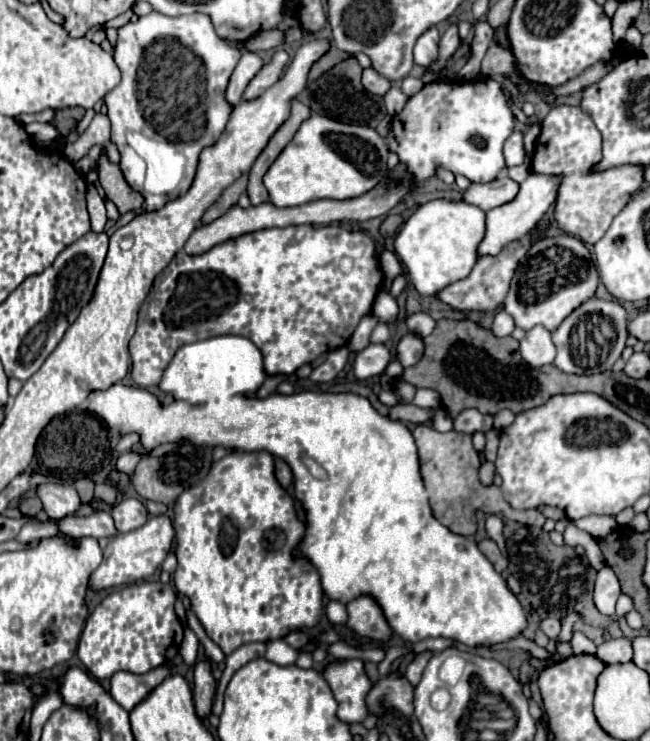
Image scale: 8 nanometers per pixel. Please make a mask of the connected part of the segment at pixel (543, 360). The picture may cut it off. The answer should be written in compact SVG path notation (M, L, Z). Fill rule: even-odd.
M535 325L523 337L519 351L521 351L521 357L531 367L543 367L543 365L553 363L555 345L551 341L551 331L547 331L543 325Z

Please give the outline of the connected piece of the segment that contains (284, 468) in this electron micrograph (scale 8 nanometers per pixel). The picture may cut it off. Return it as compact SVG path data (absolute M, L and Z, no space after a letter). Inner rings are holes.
M275 459L275 477L277 477L277 481L283 489L287 489L293 481L293 473L291 473L289 465L283 459Z

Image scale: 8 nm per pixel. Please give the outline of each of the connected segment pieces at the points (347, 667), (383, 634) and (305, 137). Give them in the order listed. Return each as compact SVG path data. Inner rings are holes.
M349 659L329 665L323 671L335 699L339 701L337 717L345 723L361 723L367 717L365 697L371 689L371 681L365 675L361 659Z
M361 595L353 601L349 601L347 611L349 611L347 627L353 633L357 633L359 637L377 639L377 641L389 639L389 635L391 635L389 623L387 623L381 607L377 605L377 601L371 595ZM375 627L377 627L377 633L375 633Z
M313 115L299 127L293 141L269 167L265 175L265 187L273 205L295 207L315 199L359 197L373 189L385 171L387 145L375 129Z

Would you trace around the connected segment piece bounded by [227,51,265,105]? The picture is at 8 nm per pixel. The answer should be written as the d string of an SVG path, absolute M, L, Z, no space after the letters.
M245 51L229 79L229 87L227 87L227 101L237 105L241 103L241 95L245 91L245 87L249 85L249 81L259 73L259 69L263 67L263 59L257 55L257 53L251 53L251 51Z

